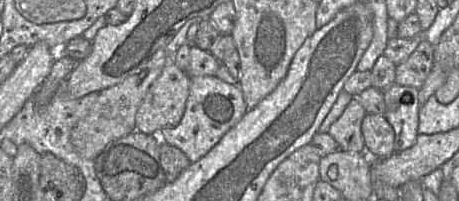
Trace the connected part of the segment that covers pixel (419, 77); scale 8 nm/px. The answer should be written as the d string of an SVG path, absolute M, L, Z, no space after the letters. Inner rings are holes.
M422 40L403 63L396 66L395 83L420 89L434 64L434 47Z

